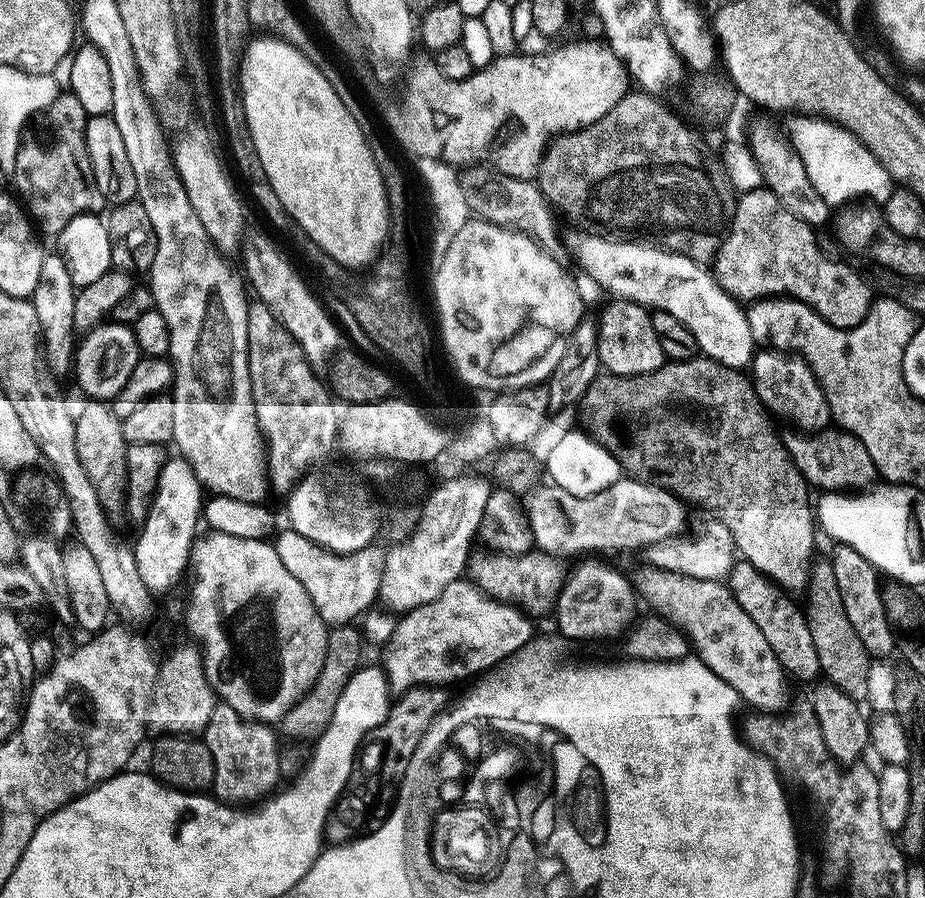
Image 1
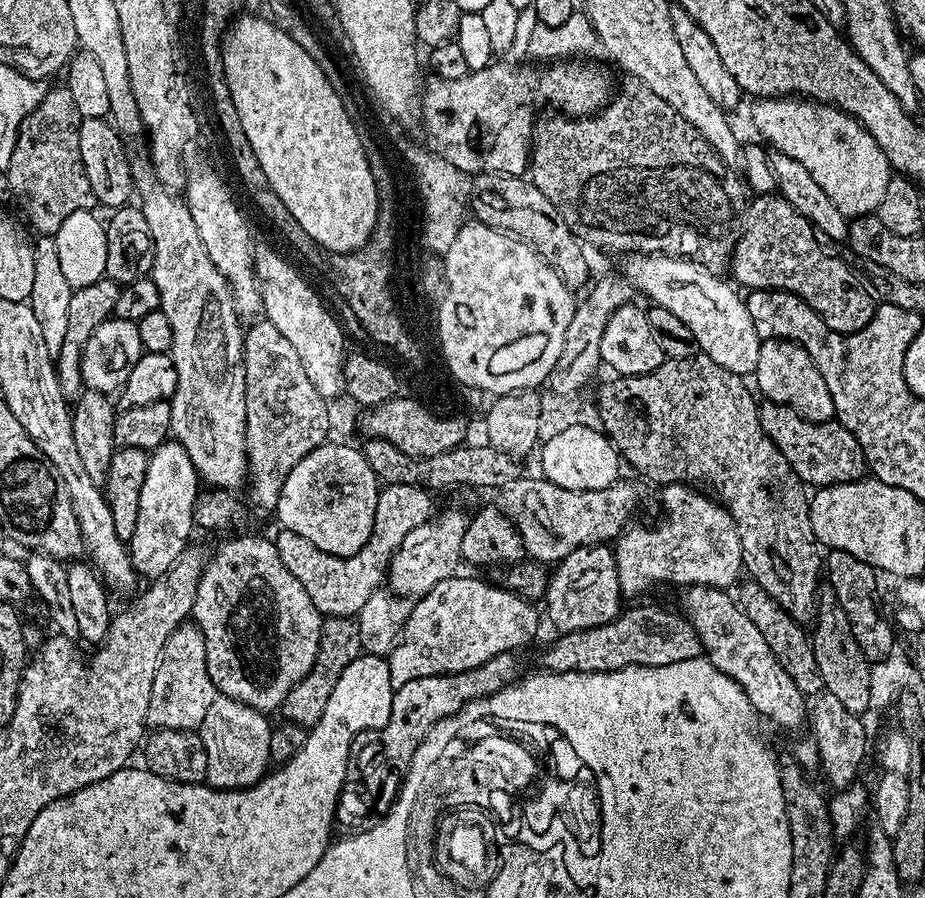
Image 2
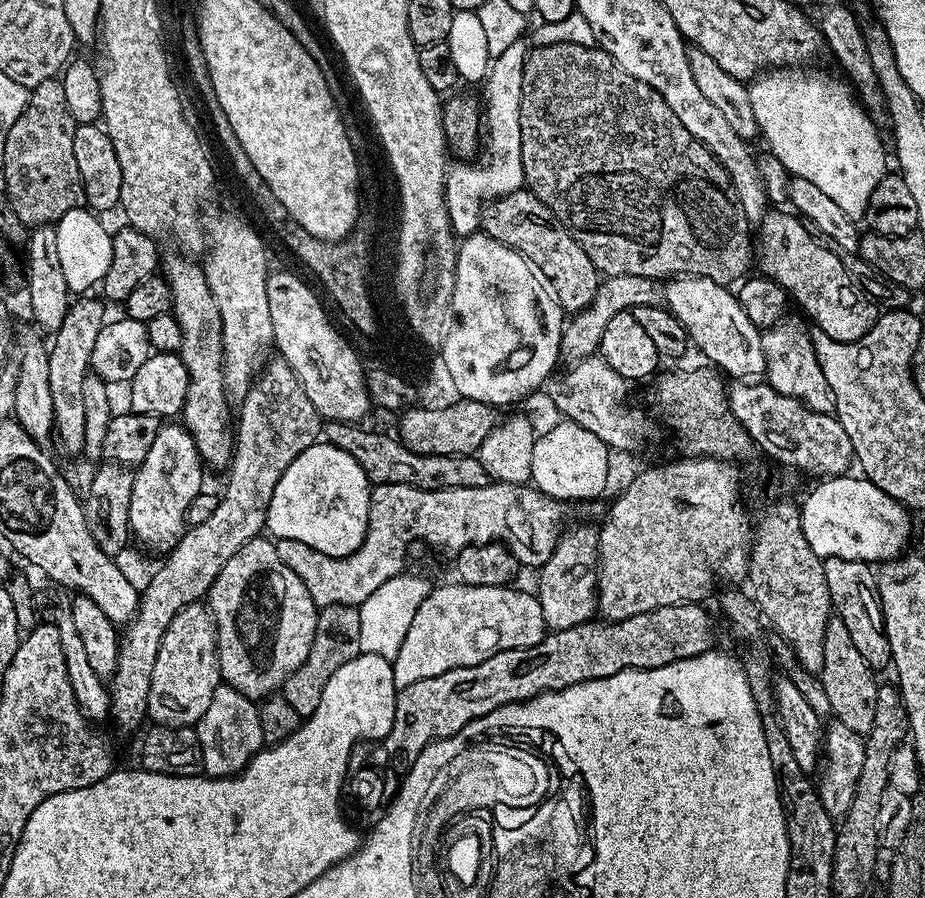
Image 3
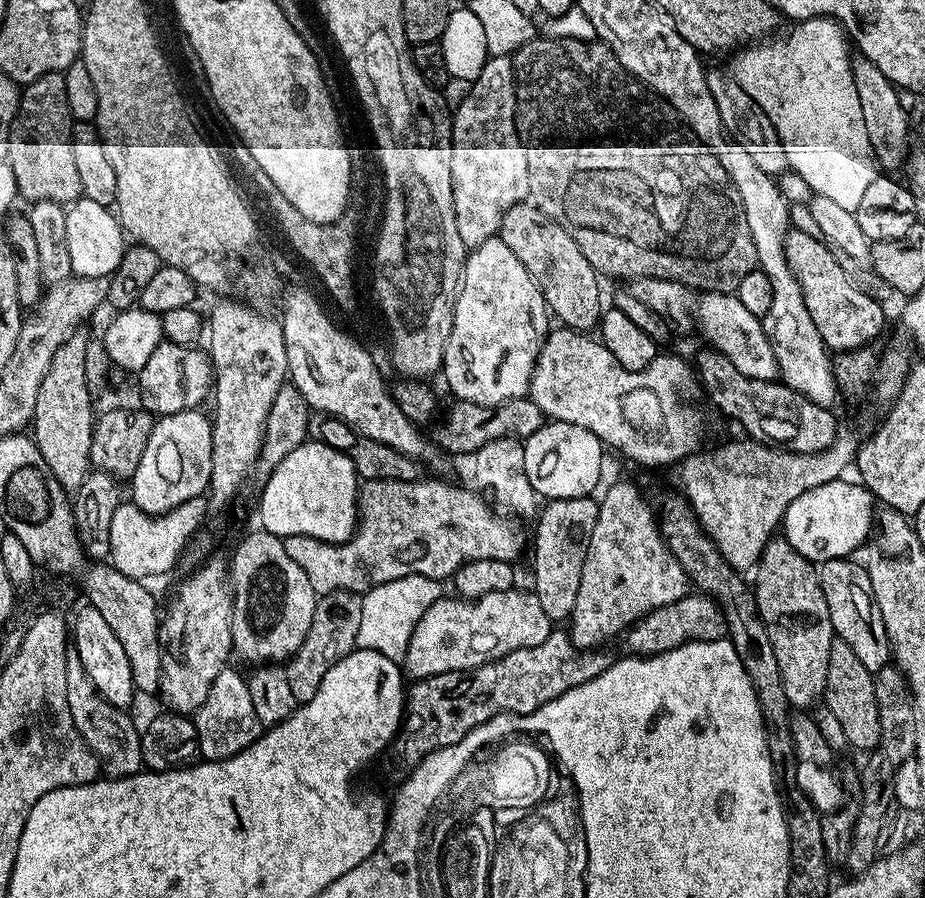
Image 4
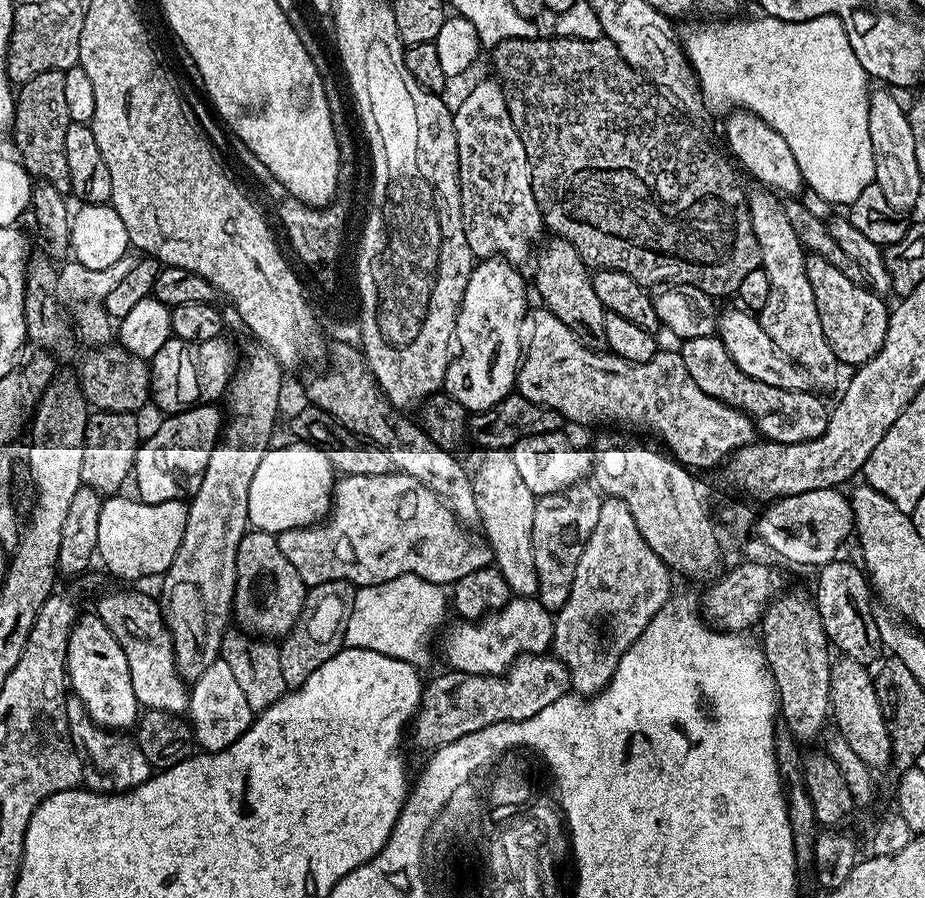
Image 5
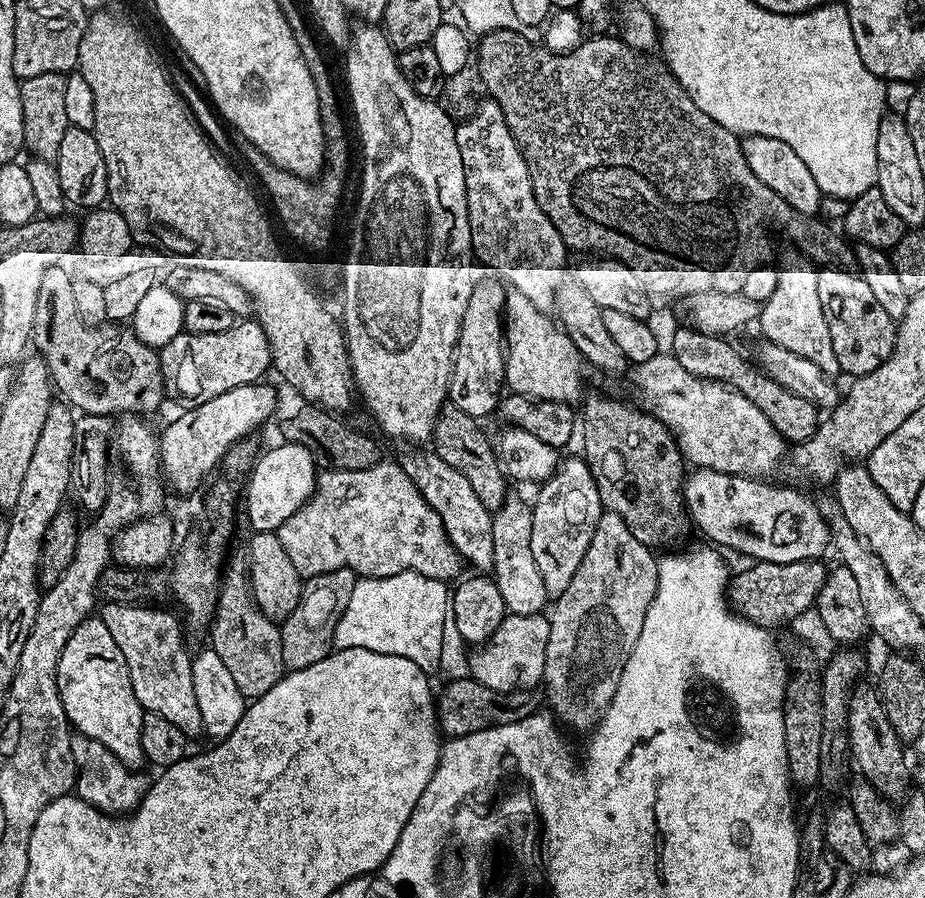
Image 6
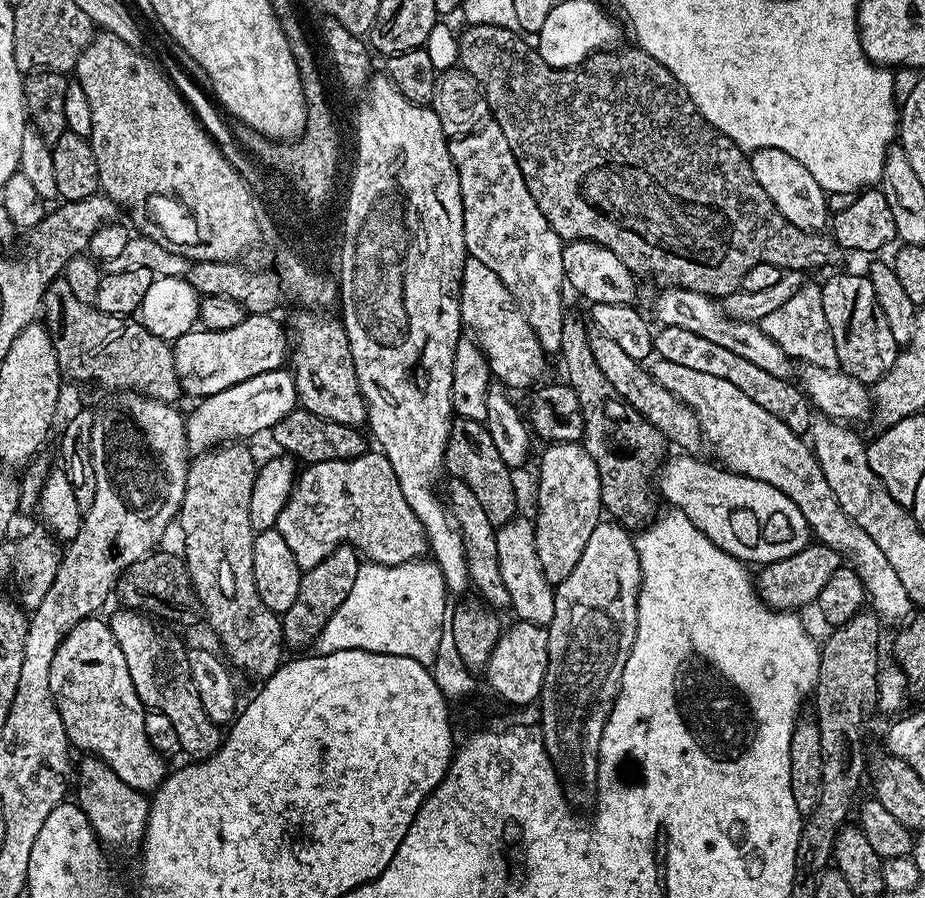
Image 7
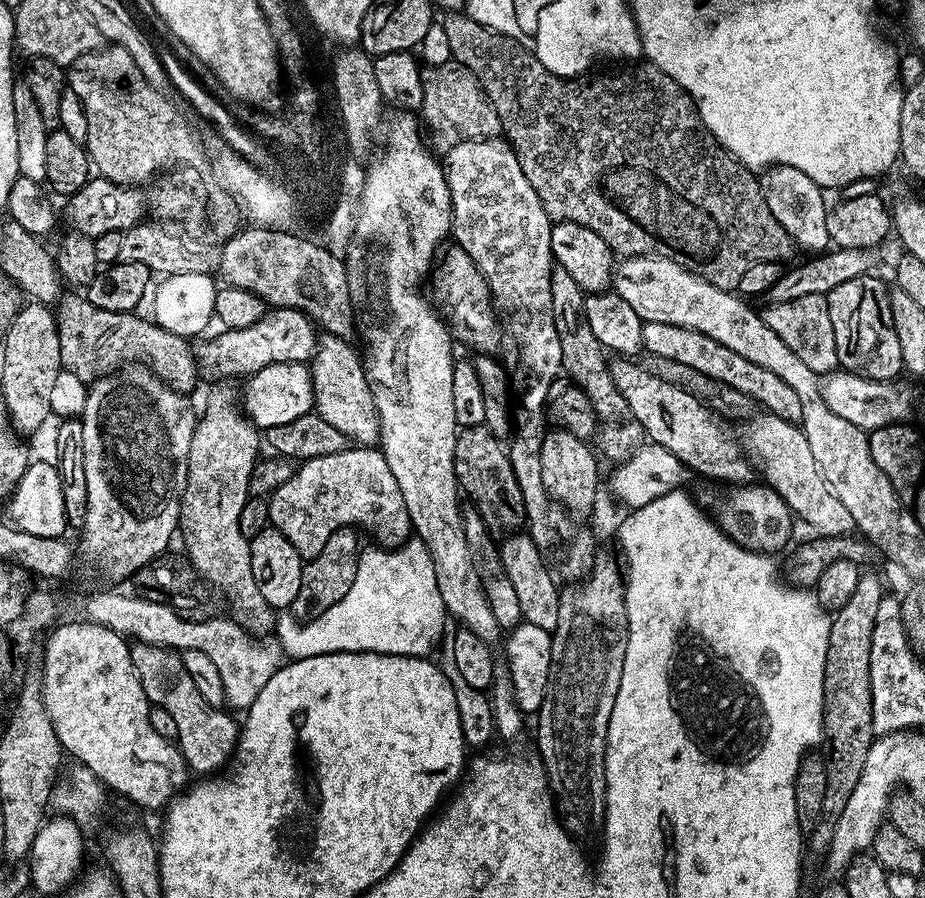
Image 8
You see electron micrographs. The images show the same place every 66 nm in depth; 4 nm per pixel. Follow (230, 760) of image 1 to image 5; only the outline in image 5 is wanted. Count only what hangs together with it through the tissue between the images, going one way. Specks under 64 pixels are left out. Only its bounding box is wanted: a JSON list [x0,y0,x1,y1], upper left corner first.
[187,658,254,752]

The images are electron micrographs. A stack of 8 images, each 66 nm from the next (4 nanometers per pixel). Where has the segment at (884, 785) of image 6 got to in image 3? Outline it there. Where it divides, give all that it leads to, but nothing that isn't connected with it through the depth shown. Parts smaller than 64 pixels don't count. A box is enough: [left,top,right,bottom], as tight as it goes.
[818,618,877,737]

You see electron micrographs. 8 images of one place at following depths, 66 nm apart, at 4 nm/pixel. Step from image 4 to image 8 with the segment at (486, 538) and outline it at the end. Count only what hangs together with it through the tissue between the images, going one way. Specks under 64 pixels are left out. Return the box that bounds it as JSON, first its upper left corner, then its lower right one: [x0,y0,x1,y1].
[266,446,413,562]

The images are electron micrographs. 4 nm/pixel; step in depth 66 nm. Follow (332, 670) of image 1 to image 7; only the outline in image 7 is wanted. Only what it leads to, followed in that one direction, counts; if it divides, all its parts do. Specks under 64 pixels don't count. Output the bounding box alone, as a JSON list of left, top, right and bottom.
[282,546,362,650]

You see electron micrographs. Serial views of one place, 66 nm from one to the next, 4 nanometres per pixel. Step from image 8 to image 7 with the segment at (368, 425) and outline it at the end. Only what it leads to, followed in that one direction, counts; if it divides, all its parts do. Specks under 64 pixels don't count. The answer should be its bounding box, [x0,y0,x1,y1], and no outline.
[290,310,368,428]

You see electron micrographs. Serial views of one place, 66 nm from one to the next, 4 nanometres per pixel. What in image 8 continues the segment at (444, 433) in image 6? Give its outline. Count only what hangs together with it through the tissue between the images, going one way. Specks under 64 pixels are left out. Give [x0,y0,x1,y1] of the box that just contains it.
[454,426,528,542]

